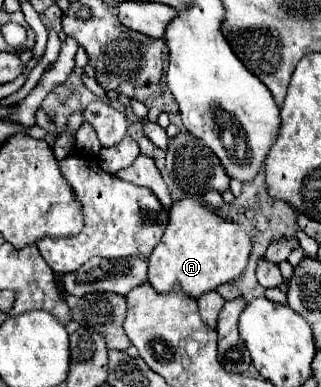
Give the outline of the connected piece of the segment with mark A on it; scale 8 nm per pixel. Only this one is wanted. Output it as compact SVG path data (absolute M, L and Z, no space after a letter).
M182 198L172 204L166 232L148 260L148 282L158 294L180 286L186 296L198 300L202 294L236 280L248 262L250 250L250 238L244 228L222 220L196 200Z

